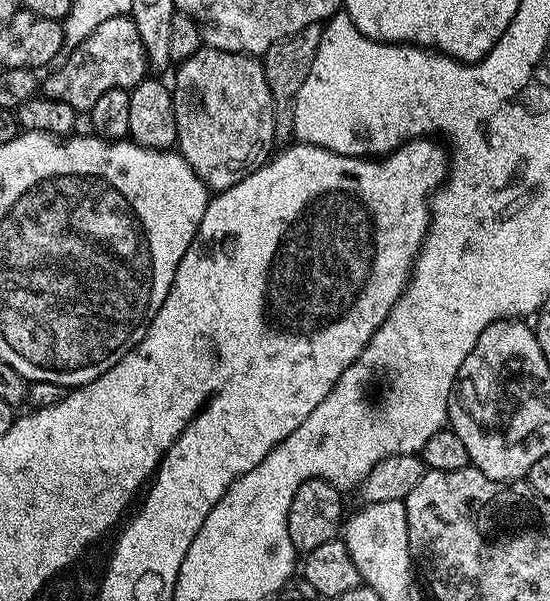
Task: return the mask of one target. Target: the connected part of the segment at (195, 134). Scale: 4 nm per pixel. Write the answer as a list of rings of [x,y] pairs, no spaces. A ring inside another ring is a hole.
[[[202,46],[195,54],[191,54],[191,58],[180,61],[176,68],[177,77],[171,80],[177,127],[176,151],[180,152],[206,188],[214,193],[222,192],[243,182],[243,178],[263,167],[274,151],[275,109],[271,90],[267,86],[265,65],[258,57],[248,56],[245,52],[228,52]]]

